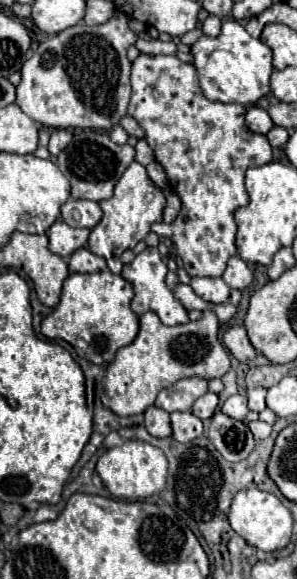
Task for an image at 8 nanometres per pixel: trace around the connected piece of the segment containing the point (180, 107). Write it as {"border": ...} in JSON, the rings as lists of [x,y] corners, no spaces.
{"border":[[[139,55],[133,61],[131,71],[131,103],[129,115],[139,123],[139,127],[147,135],[147,143],[155,153],[155,159],[163,165],[169,183],[177,191],[183,201],[181,213],[173,223],[153,223],[151,231],[169,237],[177,253],[183,261],[185,271],[191,277],[221,277],[227,269],[227,259],[237,253],[235,247],[235,231],[237,225],[233,221],[235,209],[249,203],[249,195],[245,189],[245,171],[249,167],[259,167],[271,161],[271,145],[265,135],[253,133],[245,125],[247,109],[237,103],[213,103],[203,91],[199,91],[199,75],[193,65],[179,61],[171,55]]]}

